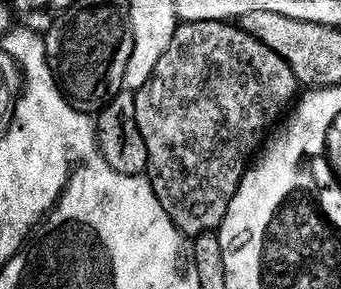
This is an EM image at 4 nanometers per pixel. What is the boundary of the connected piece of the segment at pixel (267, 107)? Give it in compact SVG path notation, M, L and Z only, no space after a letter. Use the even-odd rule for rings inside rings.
M224 22L221 46L223 56L211 58L211 65L207 67L209 72L219 75L217 82L213 82L213 88L211 80L216 74L205 74L207 70L203 70L200 76L201 88L195 84L195 88L154 88L146 91L145 98L149 104L147 108L137 109L133 120L134 127L139 128L145 137L146 171L153 190L162 196L163 202L170 209L169 218L187 238L199 236L202 232L214 233L222 226L225 214L241 186L243 175L264 147L267 132L283 115L288 115L301 92L300 82L290 62L281 58L281 54L277 54L269 45L262 44L256 36L244 32L242 27L235 25L234 28L233 23Z

